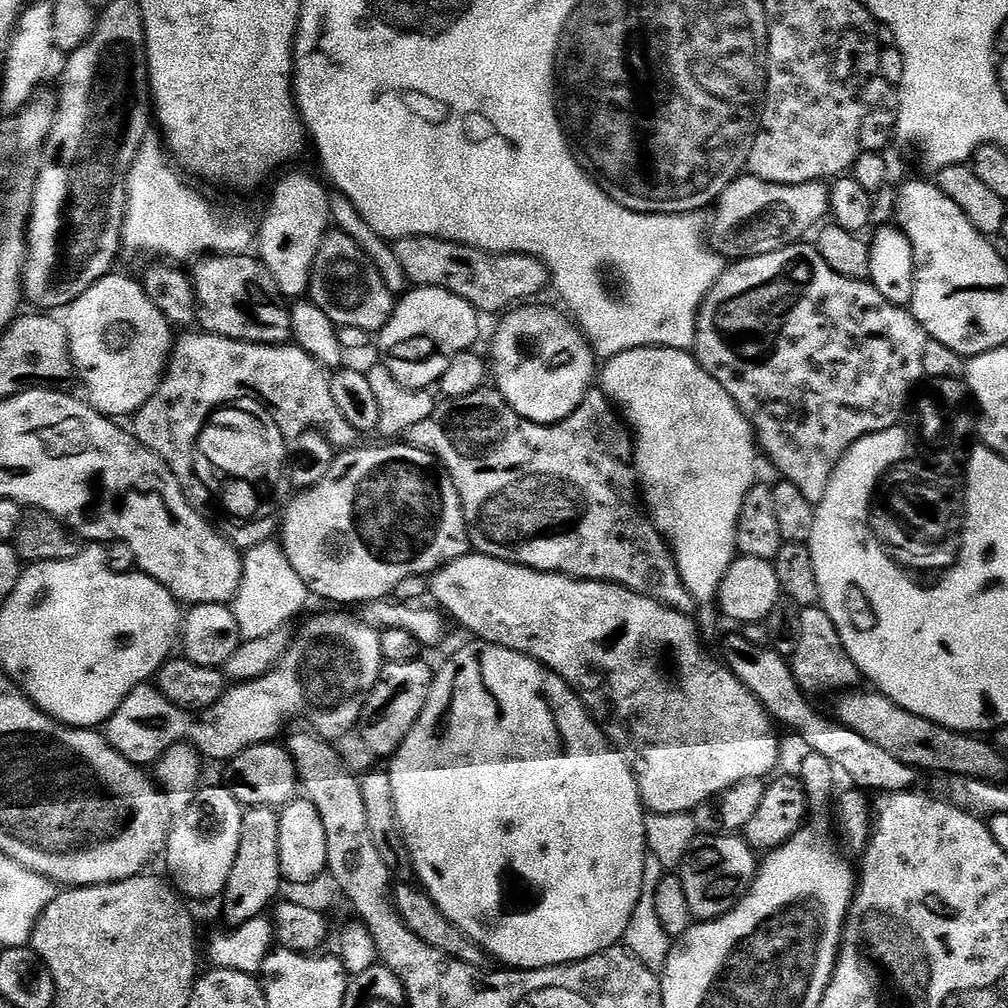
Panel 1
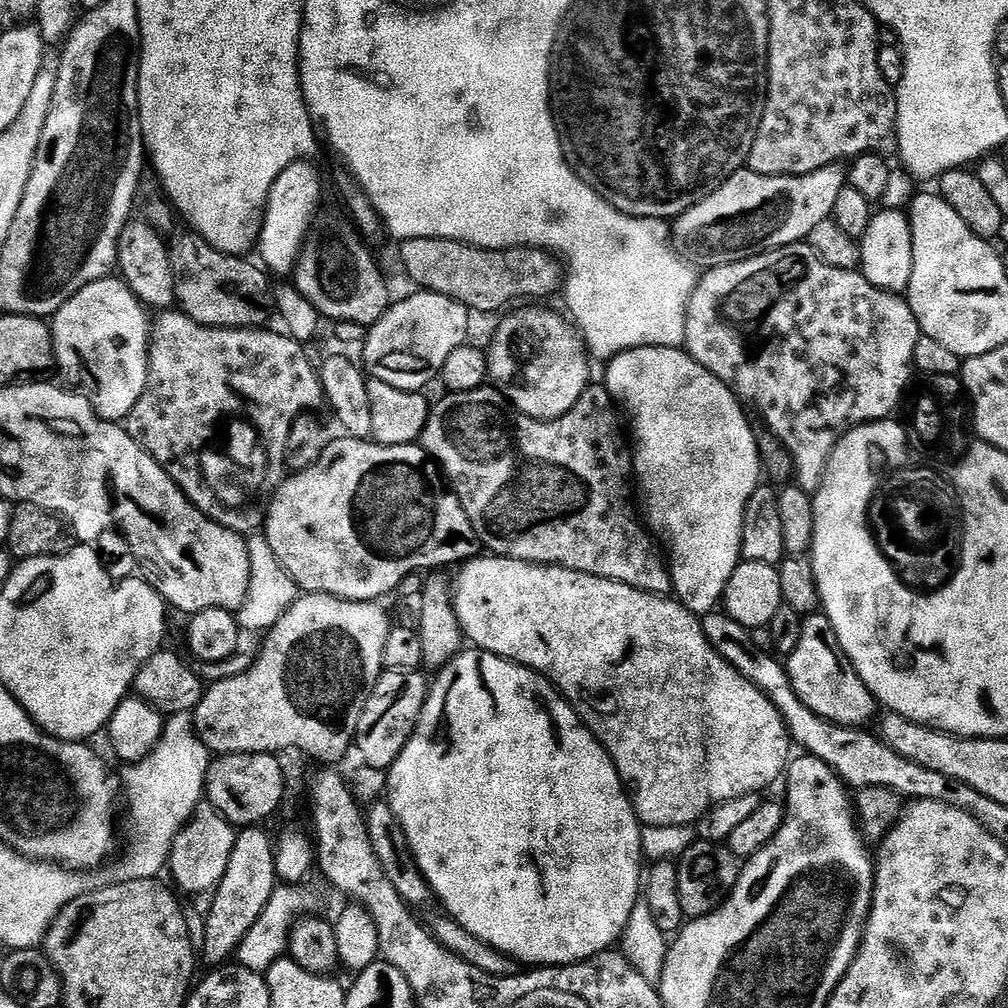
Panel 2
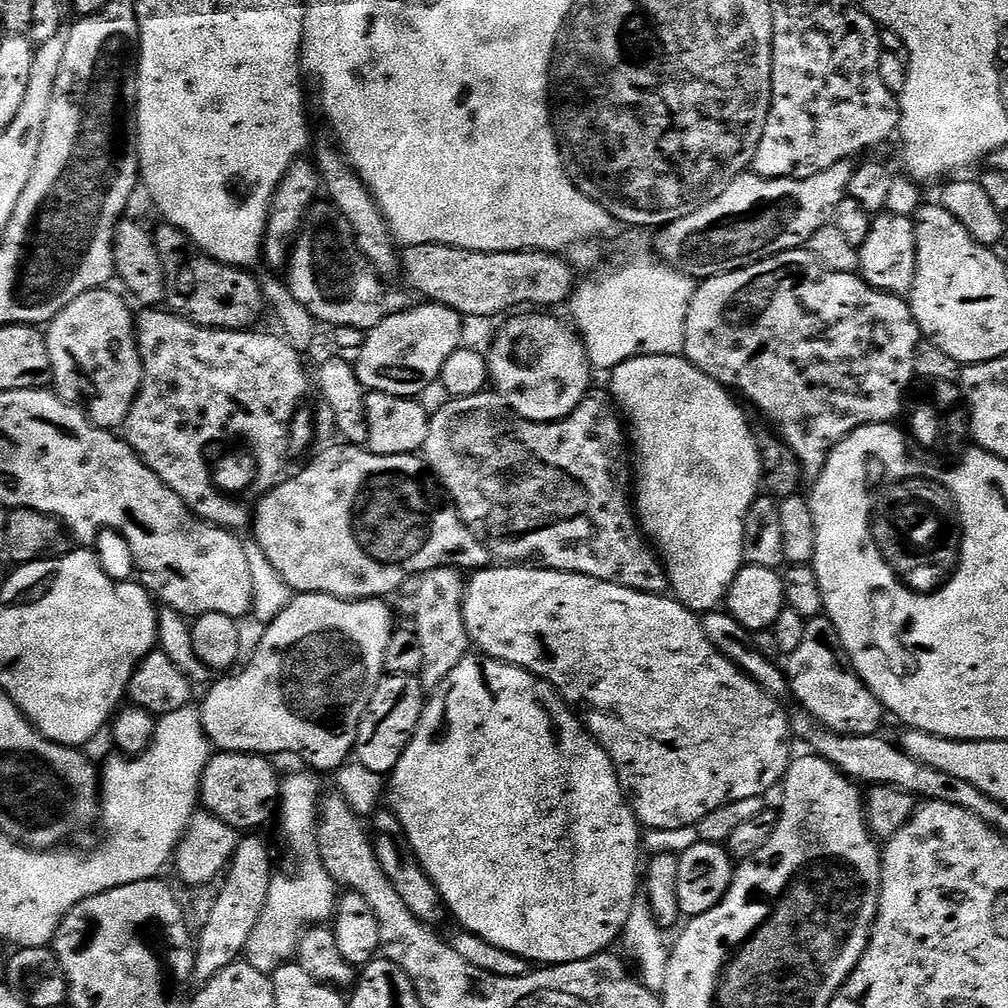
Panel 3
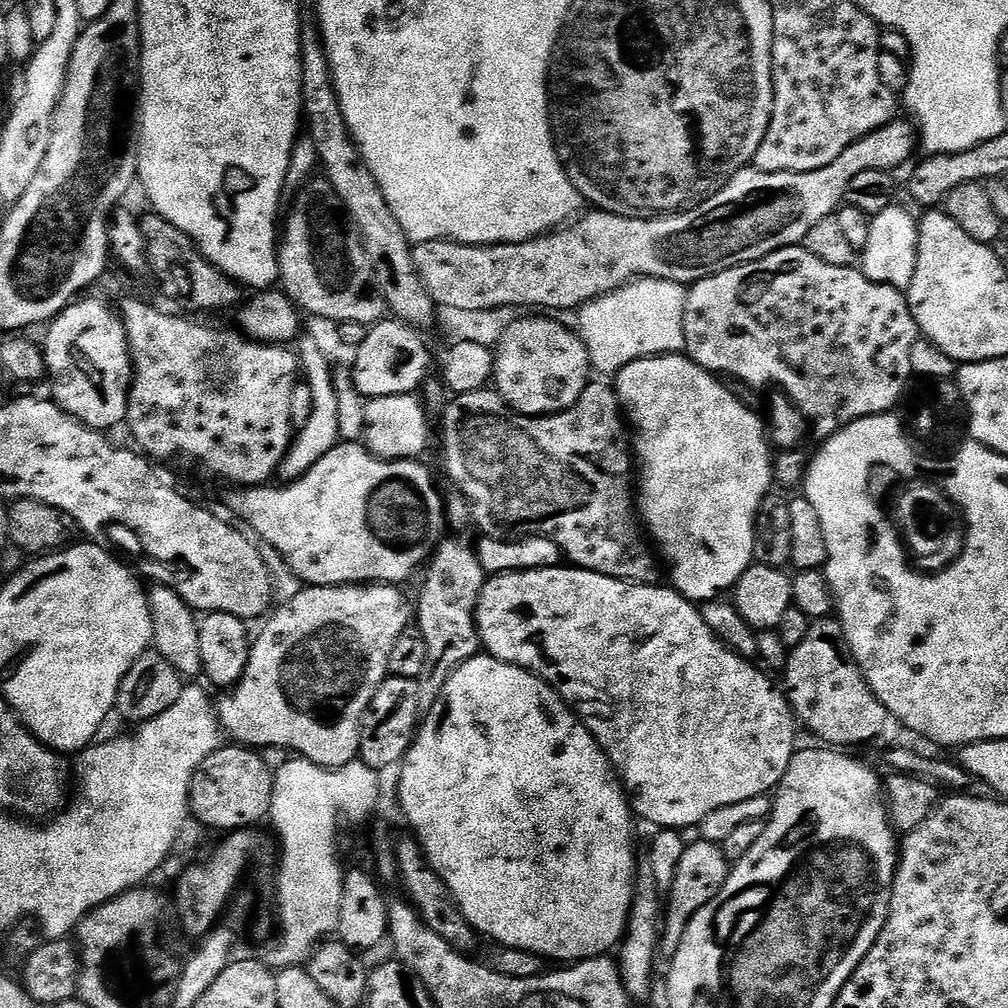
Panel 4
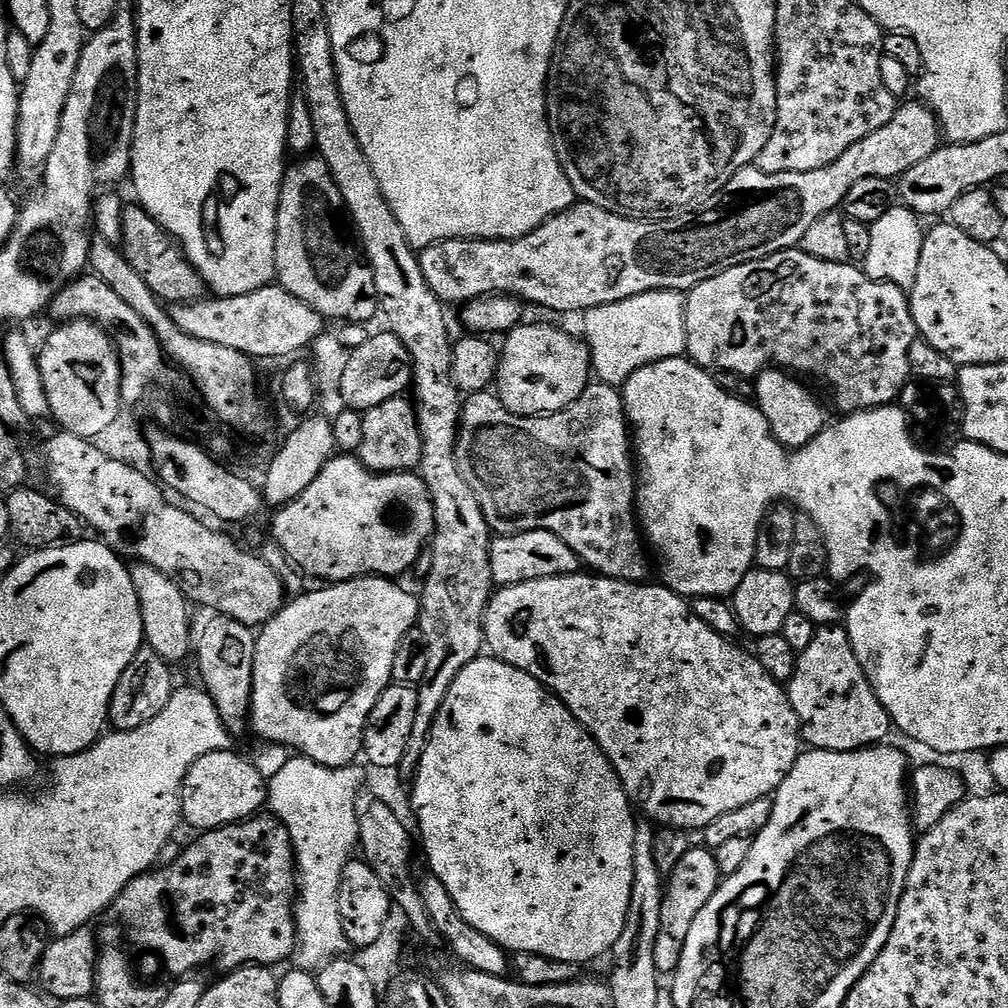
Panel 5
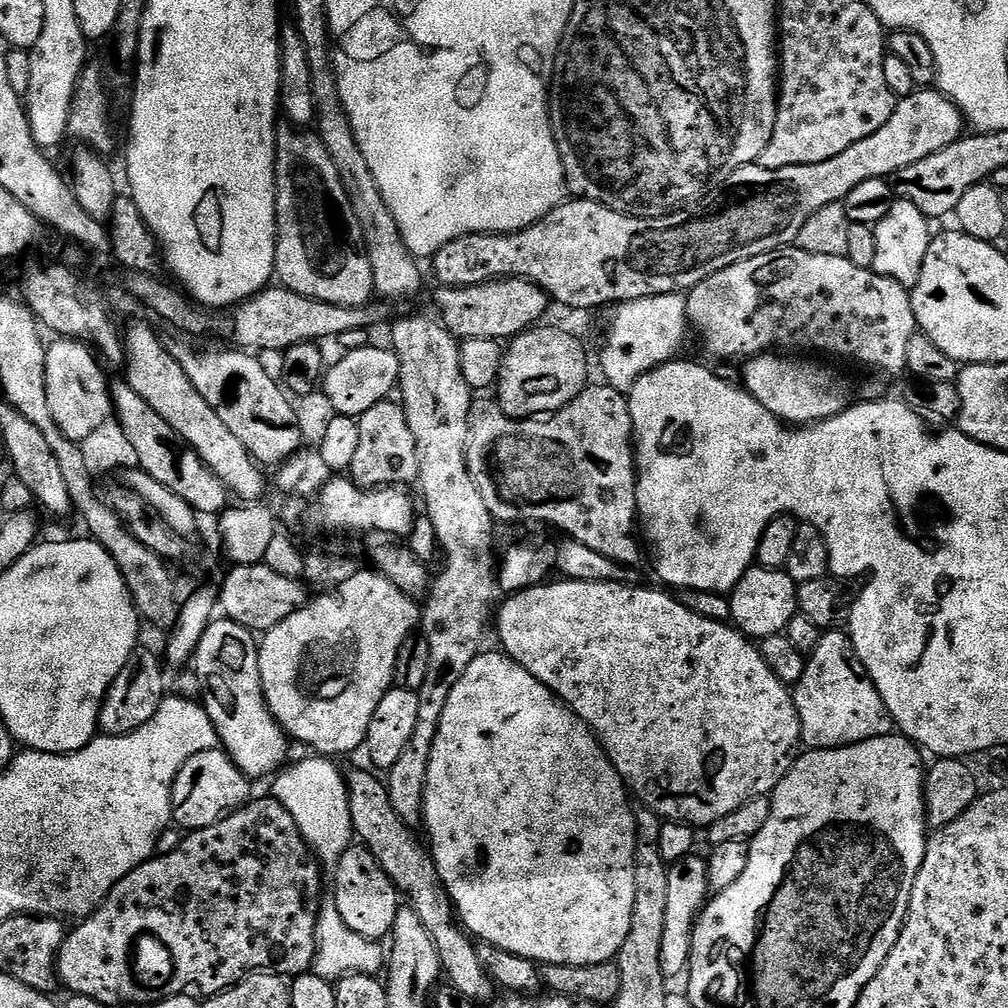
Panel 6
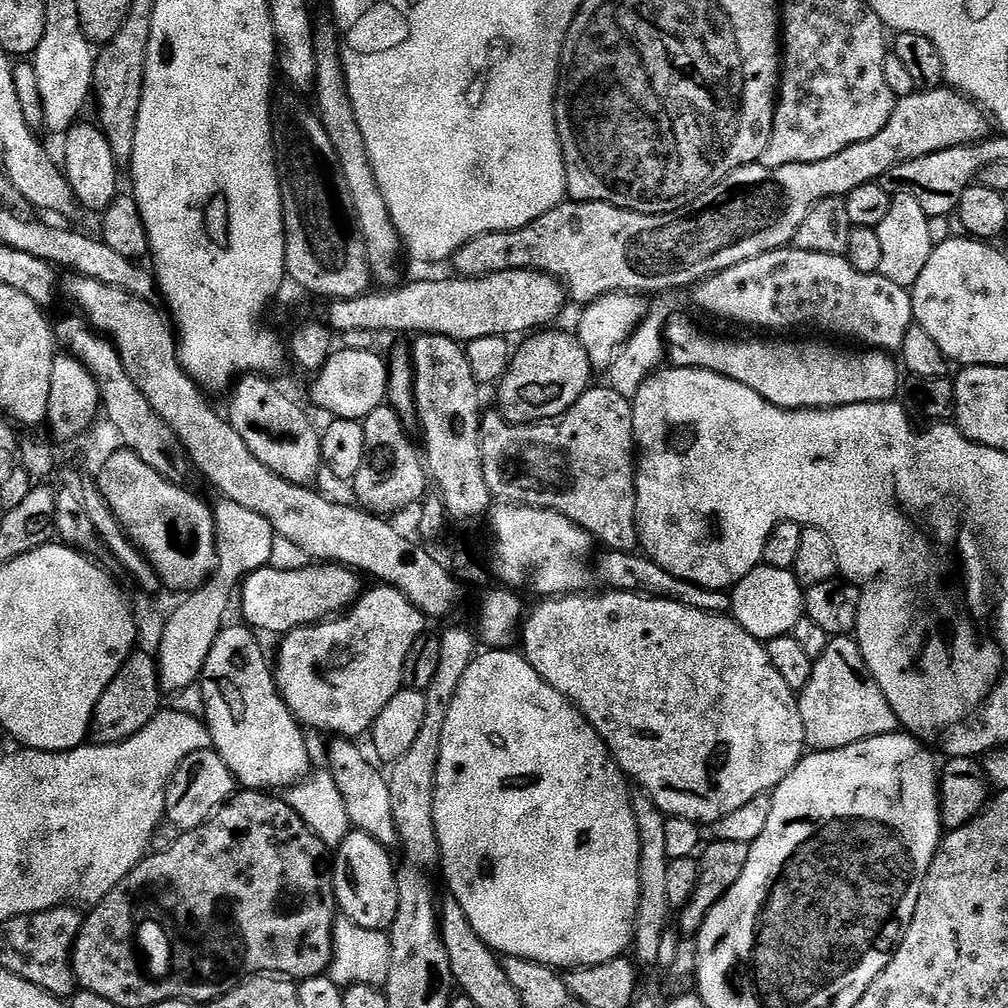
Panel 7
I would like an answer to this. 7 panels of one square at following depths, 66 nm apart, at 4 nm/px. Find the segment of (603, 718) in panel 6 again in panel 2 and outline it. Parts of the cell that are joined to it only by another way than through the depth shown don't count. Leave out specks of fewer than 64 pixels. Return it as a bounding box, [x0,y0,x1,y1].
[450,554,794,827]

